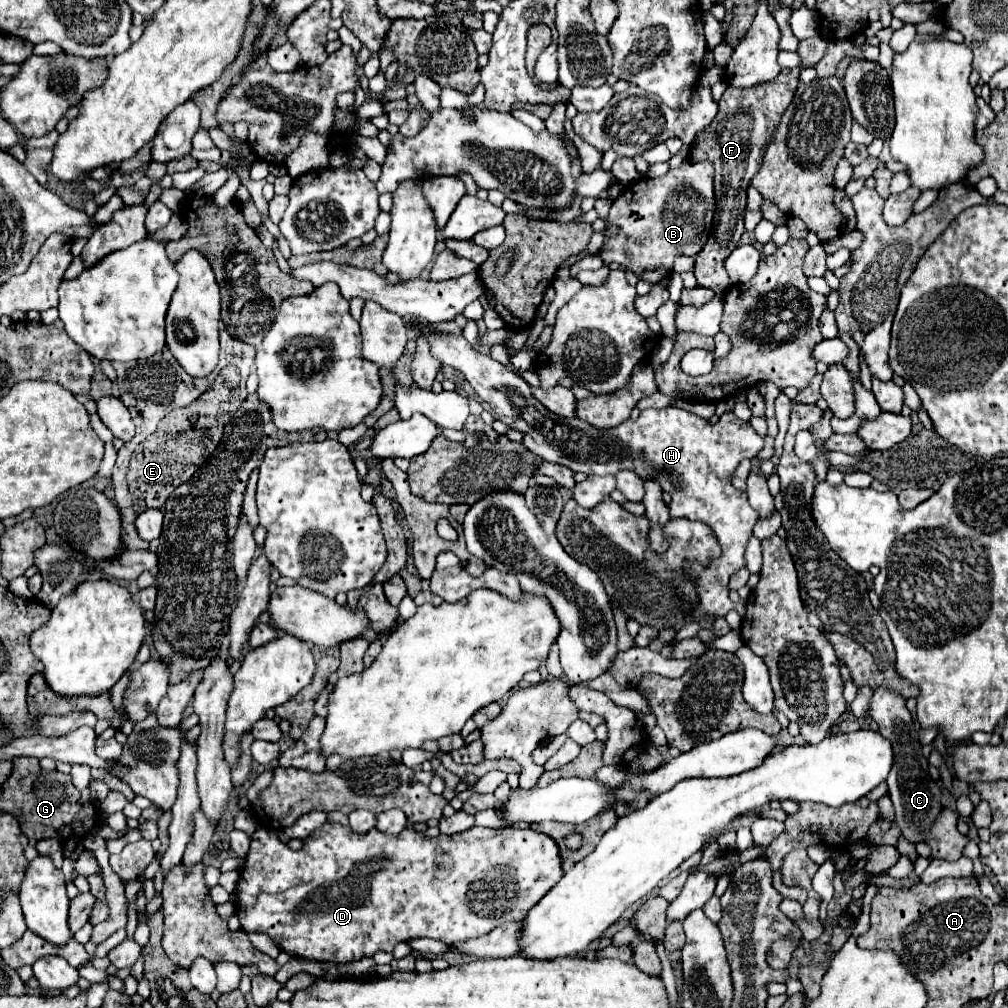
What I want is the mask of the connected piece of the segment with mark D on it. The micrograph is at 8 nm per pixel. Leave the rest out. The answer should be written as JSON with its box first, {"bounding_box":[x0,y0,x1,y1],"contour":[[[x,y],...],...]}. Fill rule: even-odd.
{"bounding_box":[237,823,563,963],"contour":[[[325,823],[323,829],[313,831],[305,841],[303,849],[291,851],[273,831],[257,829],[251,837],[251,849],[245,857],[245,867],[239,875],[237,883],[237,917],[241,921],[241,927],[245,933],[267,933],[283,951],[303,957],[303,959],[315,959],[315,961],[333,961],[333,963],[347,963],[361,957],[371,957],[377,949],[391,951],[395,943],[409,941],[413,937],[431,937],[445,943],[453,941],[465,941],[471,937],[481,937],[483,933],[489,933],[491,929],[499,927],[499,923],[505,921],[521,921],[525,913],[547,893],[551,887],[563,877],[563,863],[559,855],[559,845],[545,833],[537,833],[531,827],[519,829],[519,827],[505,827],[499,835],[489,839],[473,839],[473,841],[461,841],[461,839],[449,839],[449,837],[429,837],[424,832],[415,831],[413,827],[403,829],[399,835],[383,835],[377,829],[371,829],[369,833],[353,833],[351,827],[343,825],[331,825]]]}

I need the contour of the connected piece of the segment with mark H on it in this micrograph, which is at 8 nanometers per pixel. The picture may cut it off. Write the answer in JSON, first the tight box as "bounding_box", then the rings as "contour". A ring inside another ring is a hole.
{"bounding_box":[409,317,763,621],"contour":[[[409,317],[409,321],[413,323],[409,337],[425,339],[431,345],[431,355],[435,359],[461,371],[499,421],[525,433],[523,443],[535,455],[543,457],[545,461],[565,465],[575,473],[581,471],[585,475],[615,475],[619,469],[633,469],[635,473],[639,473],[639,477],[649,477],[651,473],[663,487],[663,491],[671,493],[671,517],[685,517],[707,523],[715,531],[723,549],[721,557],[709,567],[695,563],[687,565],[689,573],[697,581],[697,593],[701,597],[699,609],[695,609],[691,621],[699,621],[707,613],[721,617],[731,609],[741,609],[741,605],[729,601],[727,583],[737,569],[745,567],[745,545],[753,535],[753,525],[759,519],[759,513],[747,503],[747,493],[735,489],[731,481],[739,463],[743,459],[753,459],[763,447],[761,435],[757,435],[747,421],[737,419],[729,411],[721,415],[717,423],[709,423],[707,419],[701,419],[691,411],[665,407],[645,409],[641,411],[637,421],[625,421],[615,429],[599,431],[579,417],[567,421],[543,409],[543,405],[533,397],[531,385],[517,371],[501,365],[489,355],[475,351],[463,335],[437,331],[419,317]]]}

